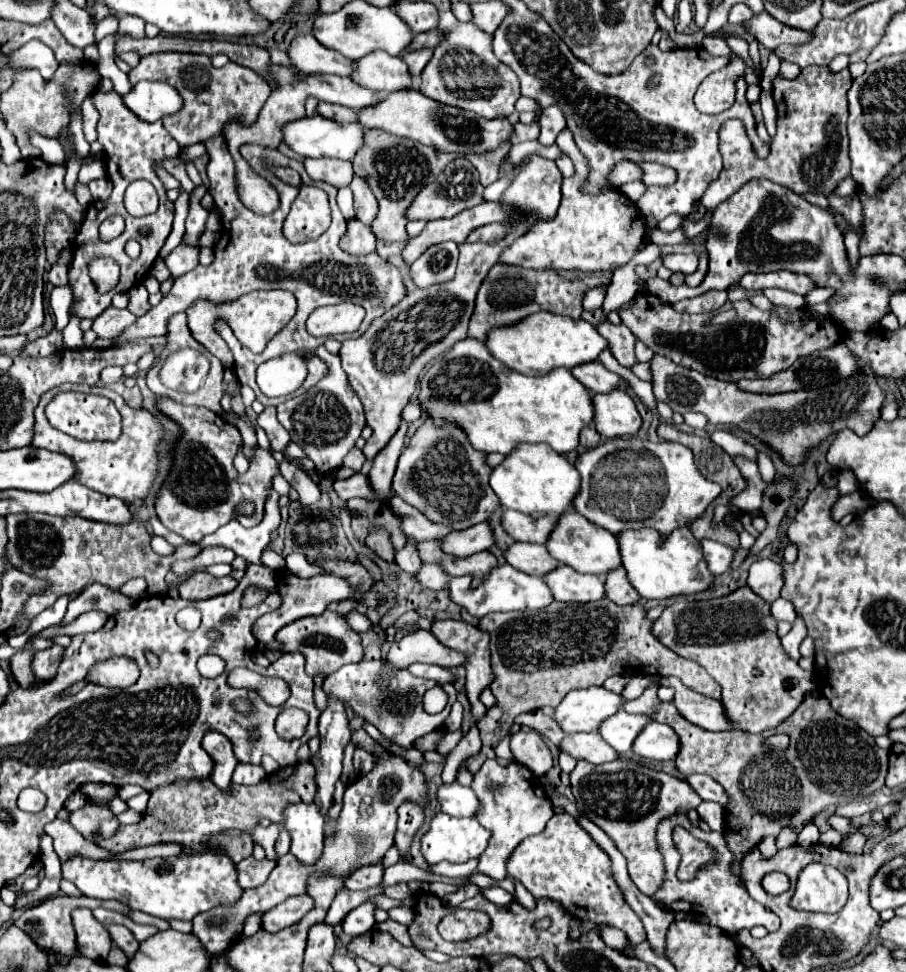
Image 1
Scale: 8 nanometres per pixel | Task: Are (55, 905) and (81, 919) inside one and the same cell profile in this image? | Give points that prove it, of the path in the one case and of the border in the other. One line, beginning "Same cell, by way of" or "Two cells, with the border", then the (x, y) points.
Two cells, with the border (78, 954), (76, 948), (75, 932), (72, 926), (71, 913), (76, 908), (89, 908), (92, 911)

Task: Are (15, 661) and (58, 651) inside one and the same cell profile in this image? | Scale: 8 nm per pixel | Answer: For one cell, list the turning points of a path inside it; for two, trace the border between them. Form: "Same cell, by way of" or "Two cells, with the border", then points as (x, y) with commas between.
Two cells, with the border (37, 651), (37, 654), (35, 655), (33, 661), (33, 671), (34, 674), (38, 678), (43, 679), (43, 681)

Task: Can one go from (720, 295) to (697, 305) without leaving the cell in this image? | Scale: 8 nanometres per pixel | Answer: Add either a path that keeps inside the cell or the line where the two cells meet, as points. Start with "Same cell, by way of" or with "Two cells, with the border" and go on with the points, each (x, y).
Same cell, by way of (697, 302)

